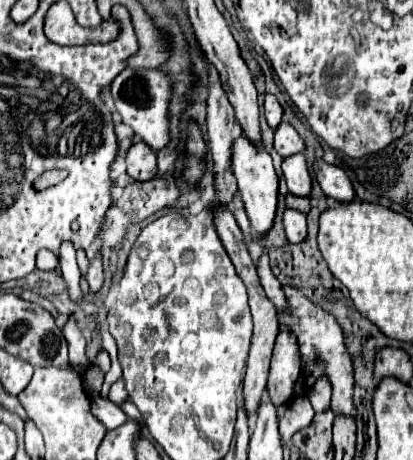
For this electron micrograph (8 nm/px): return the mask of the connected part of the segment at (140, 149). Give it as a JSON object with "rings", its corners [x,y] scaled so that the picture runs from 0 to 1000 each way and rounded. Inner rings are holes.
{"rings":[[[344,307],[320,311],[320,320],[305,328],[305,359],[320,389],[358,389],[368,376],[378,376],[378,333]]]}

